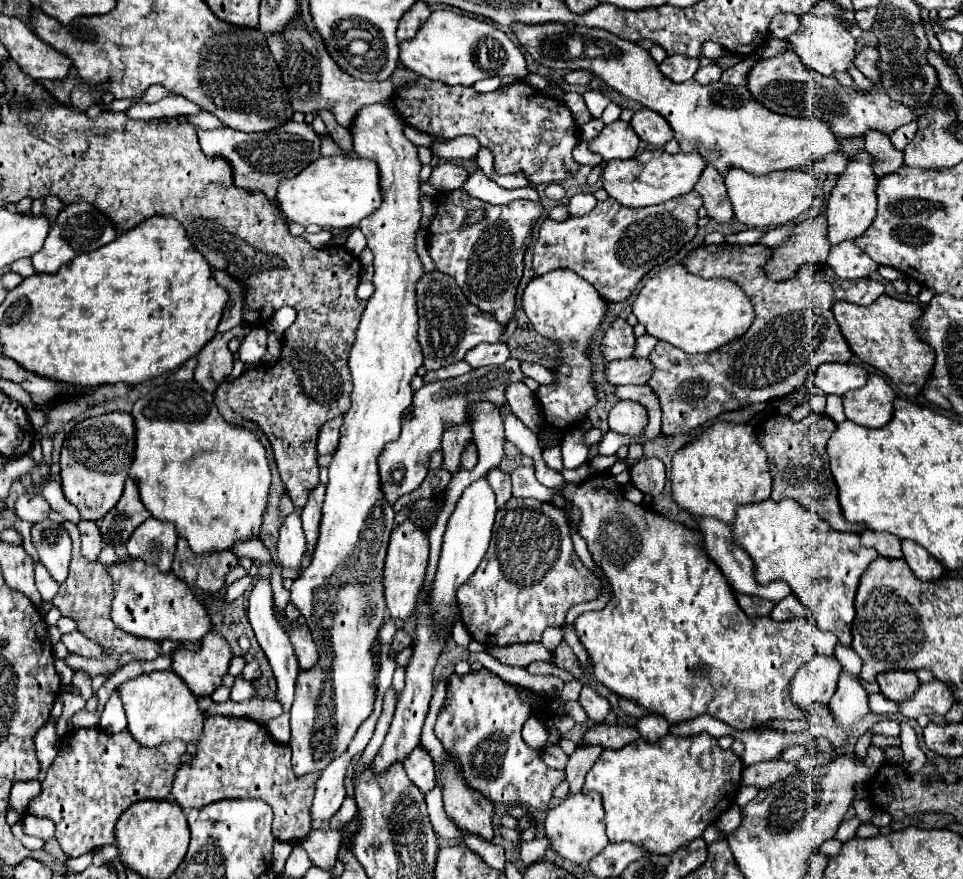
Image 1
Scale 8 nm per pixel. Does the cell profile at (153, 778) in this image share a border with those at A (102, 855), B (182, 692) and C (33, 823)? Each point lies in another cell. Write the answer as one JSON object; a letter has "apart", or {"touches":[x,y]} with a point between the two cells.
{"A":{"touches":[104,845]},"B":{"touches":[154,745]},"C":{"touches":[46,818]}}

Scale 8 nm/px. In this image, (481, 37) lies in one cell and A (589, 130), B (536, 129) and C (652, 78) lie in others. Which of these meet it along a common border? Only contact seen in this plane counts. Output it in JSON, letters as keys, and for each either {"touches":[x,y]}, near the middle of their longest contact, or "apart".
{"A":"apart","B":{"touches":[445,83]},"C":{"touches":[515,39]}}

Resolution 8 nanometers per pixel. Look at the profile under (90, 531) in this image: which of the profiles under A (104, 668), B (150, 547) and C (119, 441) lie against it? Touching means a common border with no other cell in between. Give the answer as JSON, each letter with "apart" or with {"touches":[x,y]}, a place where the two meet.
{"A":{"touches":[80,546]},"B":"apart","C":{"touches":[88,519]}}

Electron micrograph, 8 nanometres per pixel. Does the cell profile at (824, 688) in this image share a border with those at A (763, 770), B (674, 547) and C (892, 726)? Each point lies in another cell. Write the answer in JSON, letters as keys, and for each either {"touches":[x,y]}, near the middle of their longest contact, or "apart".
{"A":"apart","B":{"touches":[790,693]},"C":"apart"}

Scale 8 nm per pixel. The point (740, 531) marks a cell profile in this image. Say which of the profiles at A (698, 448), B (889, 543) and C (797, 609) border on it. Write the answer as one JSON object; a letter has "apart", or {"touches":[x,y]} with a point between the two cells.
{"A":{"touches":[747,504]},"B":{"touches":[867,546]},"C":{"touches":[803,603]}}

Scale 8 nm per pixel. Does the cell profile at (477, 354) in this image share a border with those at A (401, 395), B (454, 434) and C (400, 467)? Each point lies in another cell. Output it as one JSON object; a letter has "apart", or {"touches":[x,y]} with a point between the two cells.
{"A":"apart","B":"apart","C":{"touches":[493,364]}}

